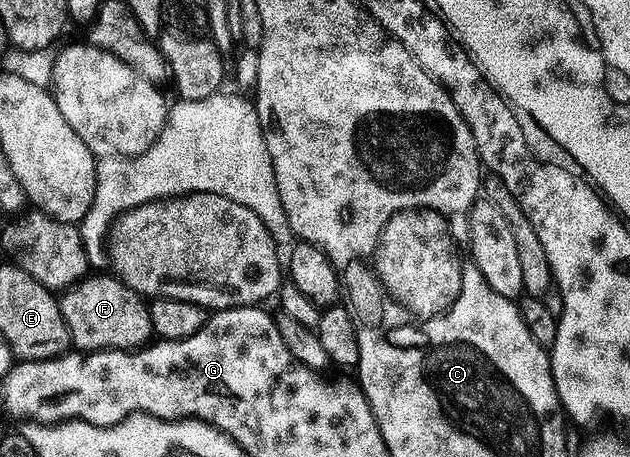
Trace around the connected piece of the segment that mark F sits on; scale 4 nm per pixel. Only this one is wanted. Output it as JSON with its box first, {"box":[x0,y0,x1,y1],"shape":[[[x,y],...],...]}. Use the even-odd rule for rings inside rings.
{"box":[58,275,151,351],"shape":[[[87,275],[61,294],[58,307],[70,332],[70,344],[78,351],[135,350],[151,340],[150,311],[142,294],[132,291],[117,276]]]}

